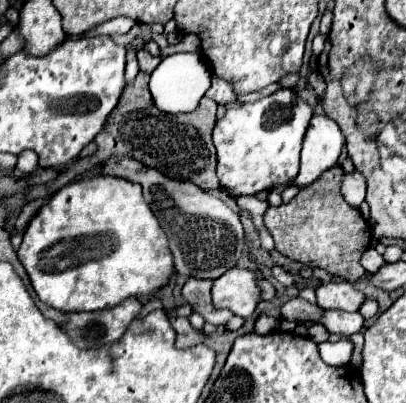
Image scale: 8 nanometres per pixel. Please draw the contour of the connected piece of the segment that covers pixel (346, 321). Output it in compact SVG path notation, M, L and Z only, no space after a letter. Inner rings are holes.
M324 311L322 325L328 329L328 333L354 335L362 331L364 317L360 313L348 313L348 311Z

